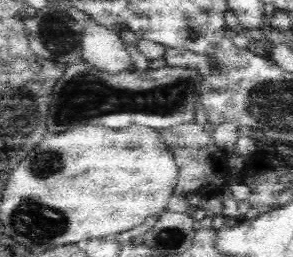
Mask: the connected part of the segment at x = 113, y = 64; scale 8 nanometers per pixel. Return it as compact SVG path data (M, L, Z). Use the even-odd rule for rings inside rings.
M89 21L82 33L82 60L97 71L117 74L129 71L133 62L119 29Z

